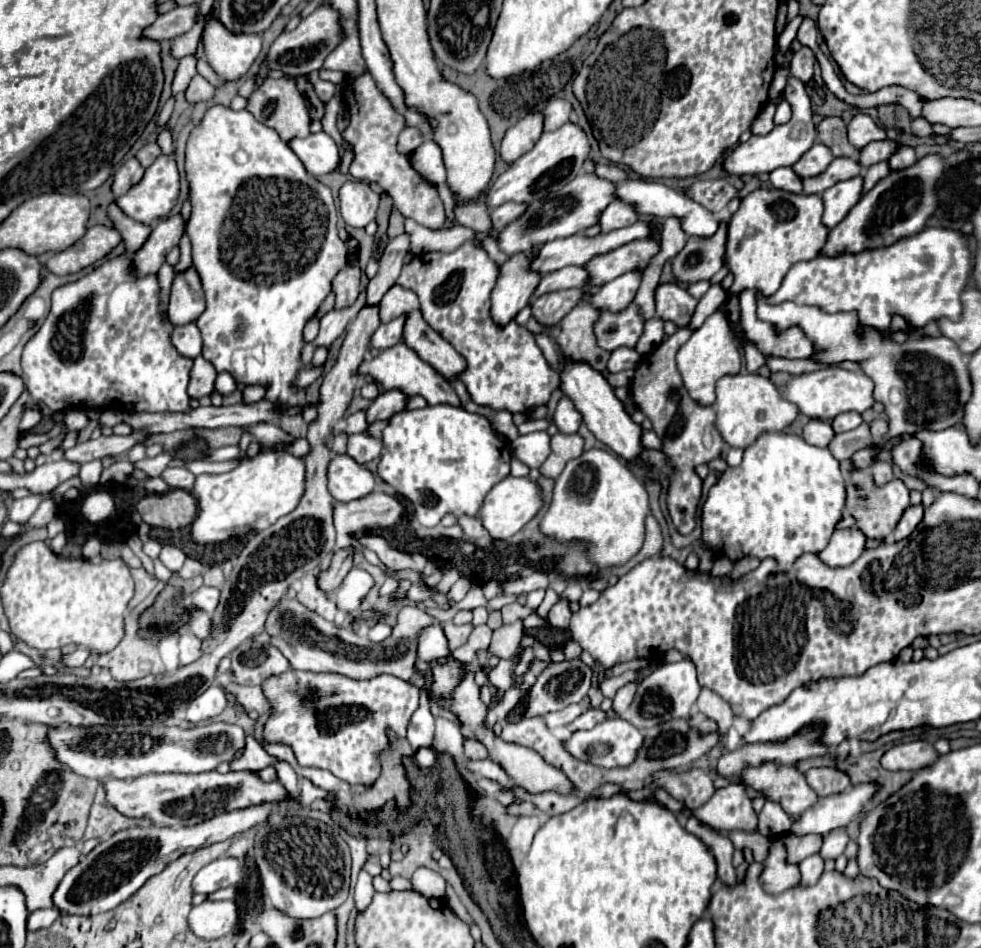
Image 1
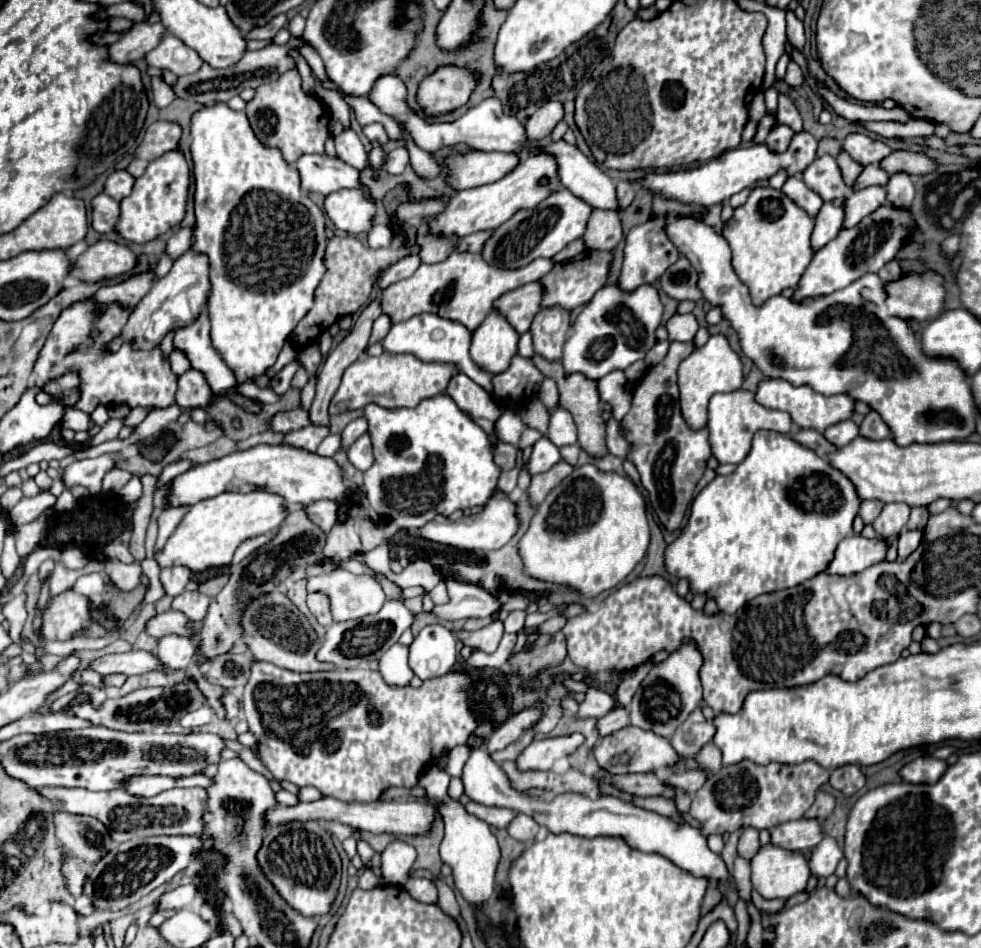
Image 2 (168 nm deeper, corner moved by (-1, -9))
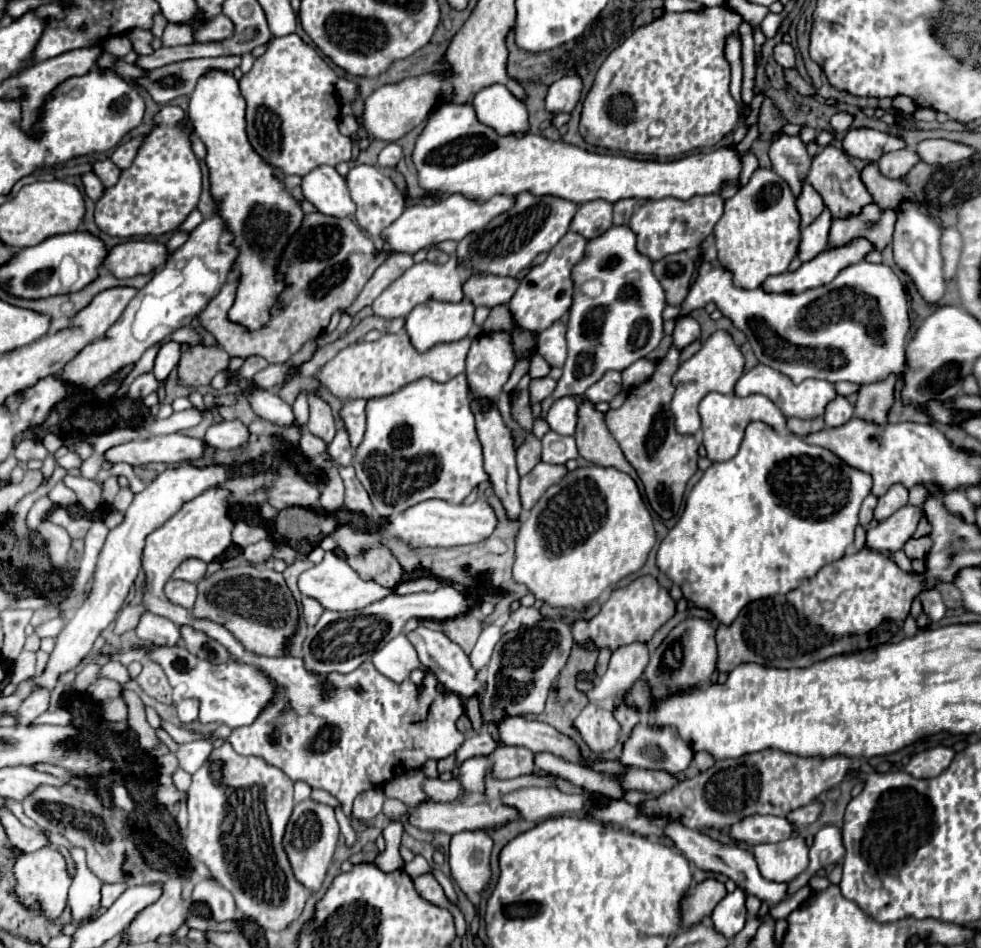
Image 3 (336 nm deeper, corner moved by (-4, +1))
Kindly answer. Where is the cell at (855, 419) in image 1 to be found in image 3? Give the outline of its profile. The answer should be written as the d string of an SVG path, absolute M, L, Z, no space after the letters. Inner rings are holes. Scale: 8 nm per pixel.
M838 395L834 397L828 405L826 405L826 413L824 413L824 421L826 427L838 427L844 425L846 421L850 421L854 417L854 407L848 403L846 397Z

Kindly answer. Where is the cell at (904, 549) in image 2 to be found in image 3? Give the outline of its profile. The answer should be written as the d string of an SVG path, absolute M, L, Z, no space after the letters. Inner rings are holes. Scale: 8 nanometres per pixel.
M930 537L910 539L910 541L904 545L904 553L908 555L908 559L926 559L930 547L932 547L932 539L930 539Z

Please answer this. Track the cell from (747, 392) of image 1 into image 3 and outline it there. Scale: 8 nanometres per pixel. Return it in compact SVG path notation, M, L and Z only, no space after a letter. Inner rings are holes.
M708 393L698 407L700 419L702 419L702 443L706 447L706 457L714 463L728 461L738 451L738 445L742 441L742 433L750 421L762 421L770 425L776 433L782 433L786 429L786 417L782 417L780 409L762 395L750 395L750 397L736 397L732 393Z

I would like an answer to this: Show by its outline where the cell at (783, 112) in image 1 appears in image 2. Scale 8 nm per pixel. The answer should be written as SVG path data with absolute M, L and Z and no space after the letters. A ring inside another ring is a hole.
M777 123L769 137L767 137L767 147L771 147L771 151L785 151L787 149L787 143L791 141L791 135L793 135L793 129L789 125L783 125L783 123Z

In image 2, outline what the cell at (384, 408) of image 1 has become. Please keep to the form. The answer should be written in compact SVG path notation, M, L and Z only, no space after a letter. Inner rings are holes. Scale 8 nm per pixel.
M359 417L359 419L351 421L351 423L343 429L343 433L341 433L341 437L343 437L343 447L347 449L357 437L361 437L361 435L367 433L367 431L369 431L369 423L367 423L365 417Z

